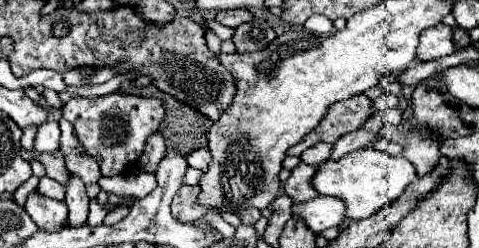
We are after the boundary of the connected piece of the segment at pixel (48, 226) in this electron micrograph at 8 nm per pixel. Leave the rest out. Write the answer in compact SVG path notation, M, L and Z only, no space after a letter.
M32 191L26 199L24 205L26 213L34 219L40 231L60 231L66 227L66 217L68 217L68 207L64 201L56 201L50 197L40 195L38 191Z

